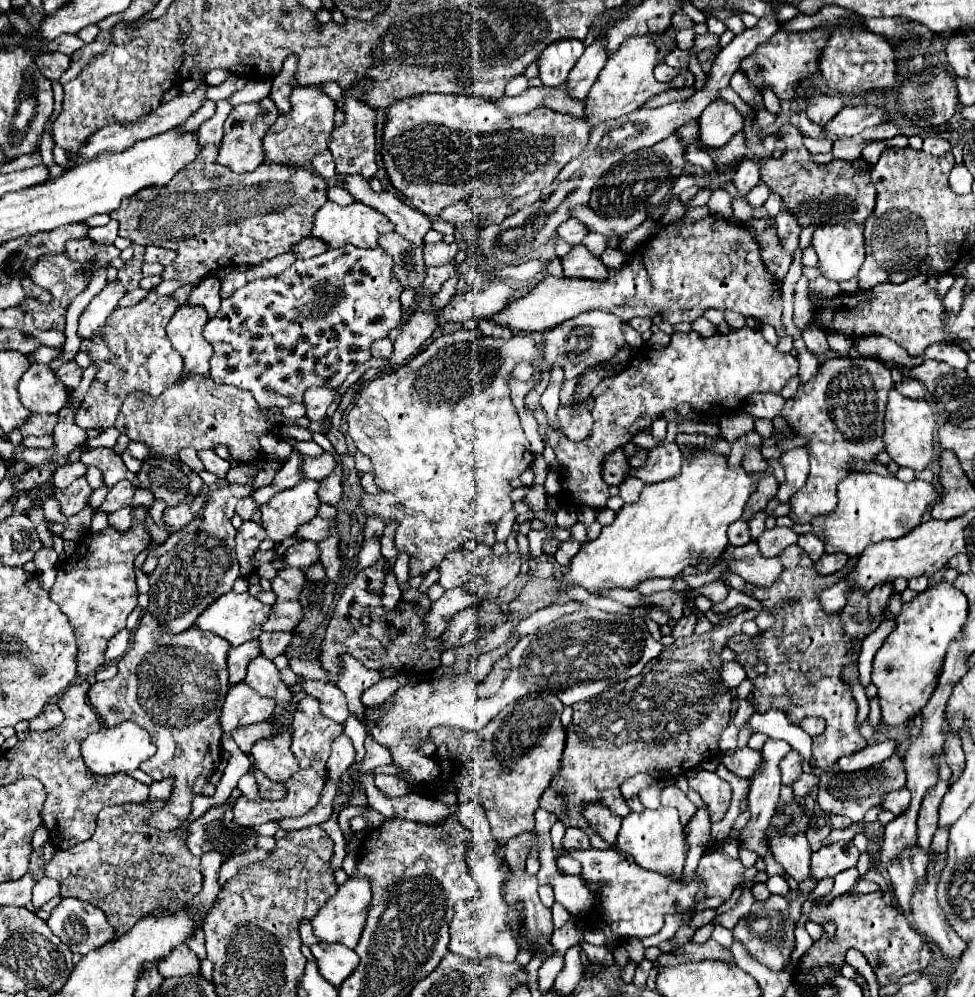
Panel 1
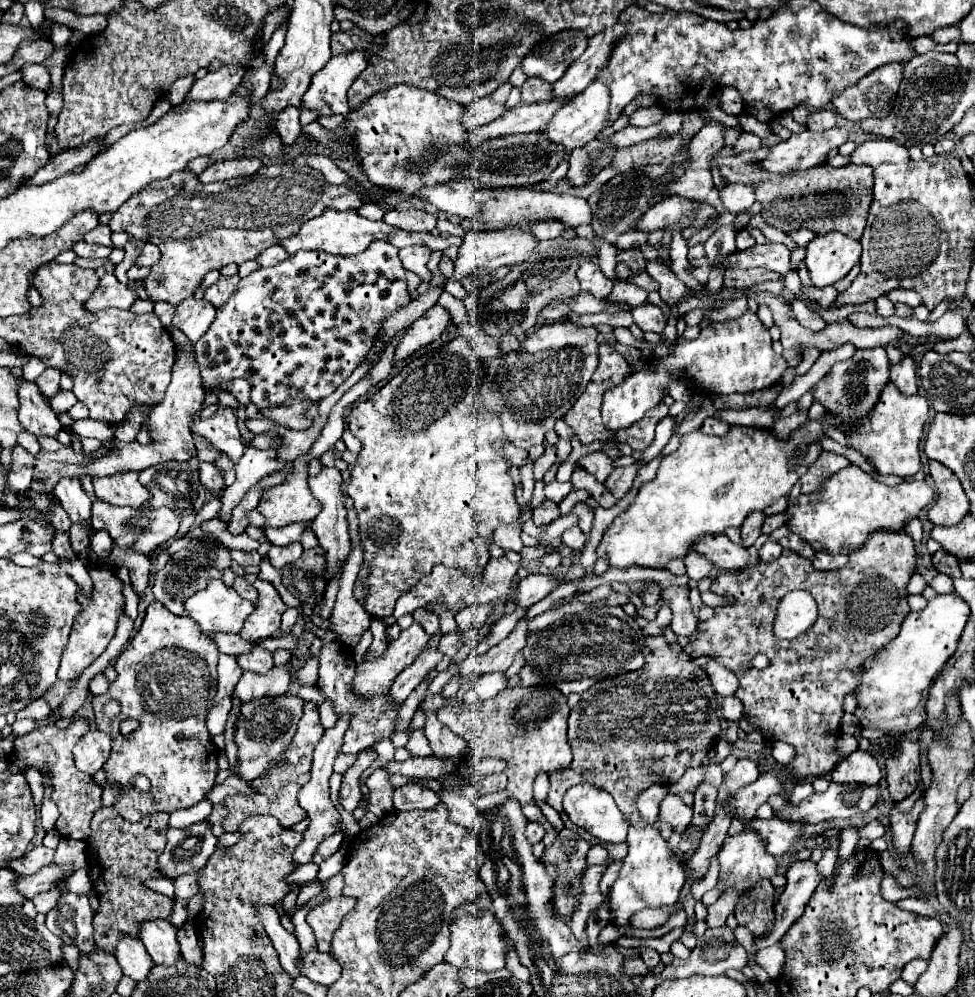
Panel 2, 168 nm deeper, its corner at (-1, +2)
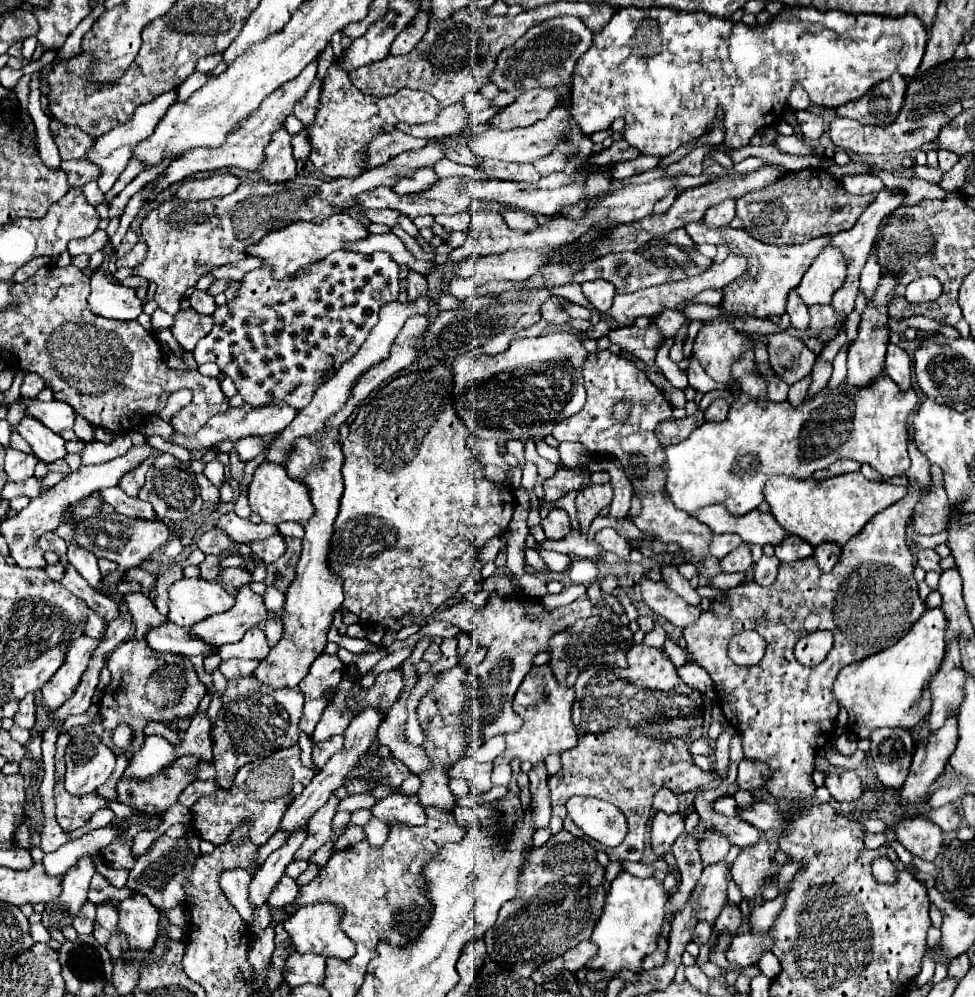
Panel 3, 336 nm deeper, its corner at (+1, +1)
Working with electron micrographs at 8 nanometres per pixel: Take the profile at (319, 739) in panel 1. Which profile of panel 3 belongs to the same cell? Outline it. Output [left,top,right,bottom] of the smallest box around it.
[189,745,313,847]

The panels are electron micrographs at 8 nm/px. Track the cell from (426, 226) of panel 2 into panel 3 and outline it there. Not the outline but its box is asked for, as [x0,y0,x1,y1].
[357,209,401,227]

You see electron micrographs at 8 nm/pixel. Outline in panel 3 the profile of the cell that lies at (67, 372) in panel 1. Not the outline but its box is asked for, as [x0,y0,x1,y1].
[21,373,45,399]

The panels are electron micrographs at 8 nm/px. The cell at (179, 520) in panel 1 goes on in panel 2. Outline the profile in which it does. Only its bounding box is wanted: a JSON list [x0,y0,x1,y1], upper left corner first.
[91,494,179,554]

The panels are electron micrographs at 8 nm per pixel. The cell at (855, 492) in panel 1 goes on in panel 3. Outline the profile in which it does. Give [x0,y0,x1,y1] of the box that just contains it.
[763,473,907,547]

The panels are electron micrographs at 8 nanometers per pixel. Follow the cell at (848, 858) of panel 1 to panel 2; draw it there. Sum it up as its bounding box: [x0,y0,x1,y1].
[755,860,823,948]

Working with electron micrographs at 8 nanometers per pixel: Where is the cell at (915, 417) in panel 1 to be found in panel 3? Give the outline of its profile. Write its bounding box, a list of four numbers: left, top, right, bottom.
[665,375,917,515]

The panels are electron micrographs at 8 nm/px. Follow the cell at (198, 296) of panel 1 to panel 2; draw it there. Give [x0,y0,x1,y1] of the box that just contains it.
[173,298,215,342]

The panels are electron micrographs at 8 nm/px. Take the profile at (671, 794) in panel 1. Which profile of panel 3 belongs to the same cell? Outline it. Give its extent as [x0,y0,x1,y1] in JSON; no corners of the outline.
[651,811,683,857]

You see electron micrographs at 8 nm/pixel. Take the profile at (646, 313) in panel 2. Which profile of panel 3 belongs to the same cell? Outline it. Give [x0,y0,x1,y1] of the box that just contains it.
[655,309,687,337]

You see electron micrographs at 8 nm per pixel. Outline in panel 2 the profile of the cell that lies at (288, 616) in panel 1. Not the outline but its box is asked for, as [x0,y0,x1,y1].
[241,580,287,640]

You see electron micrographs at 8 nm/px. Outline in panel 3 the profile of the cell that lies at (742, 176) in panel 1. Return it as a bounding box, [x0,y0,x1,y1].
[703,199,735,229]

